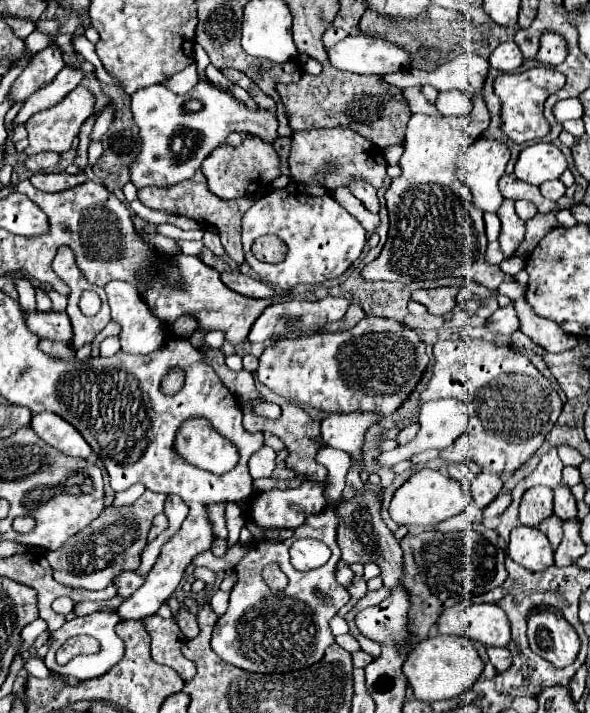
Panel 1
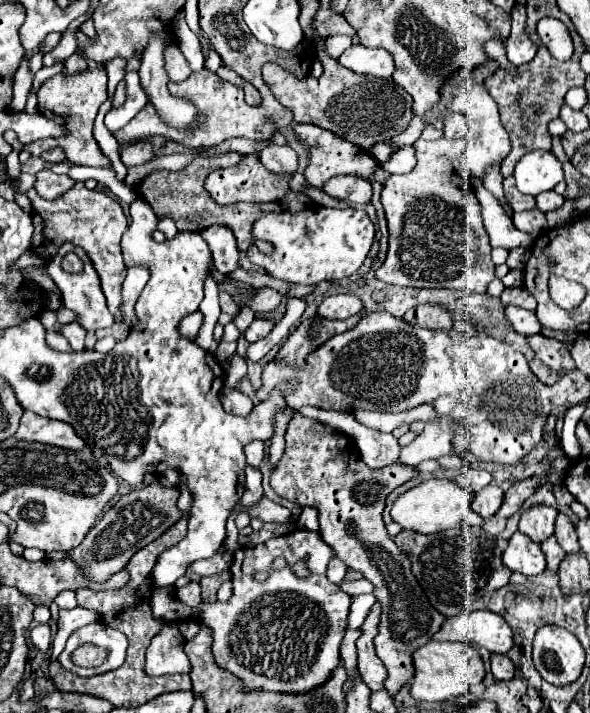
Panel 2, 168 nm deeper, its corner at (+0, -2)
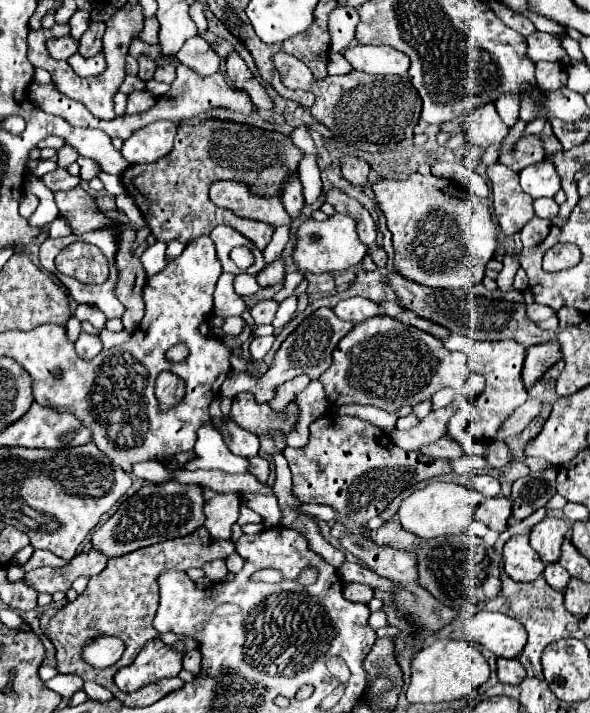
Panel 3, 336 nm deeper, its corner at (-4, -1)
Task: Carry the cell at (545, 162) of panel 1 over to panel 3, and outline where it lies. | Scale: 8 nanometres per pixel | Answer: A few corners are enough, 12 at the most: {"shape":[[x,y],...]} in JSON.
{"shape":[[549,161],[529,165],[521,189],[533,199],[555,197],[561,179]]}

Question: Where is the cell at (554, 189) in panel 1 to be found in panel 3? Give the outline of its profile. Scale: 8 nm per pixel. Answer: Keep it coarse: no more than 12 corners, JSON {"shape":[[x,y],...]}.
{"shape":[[535,199],[535,215],[553,219],[559,211],[555,199]]}

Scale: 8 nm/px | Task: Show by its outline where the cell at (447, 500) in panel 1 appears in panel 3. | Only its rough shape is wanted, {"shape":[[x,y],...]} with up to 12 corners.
{"shape":[[431,483],[403,499],[405,531],[433,539],[463,533],[483,495]]}

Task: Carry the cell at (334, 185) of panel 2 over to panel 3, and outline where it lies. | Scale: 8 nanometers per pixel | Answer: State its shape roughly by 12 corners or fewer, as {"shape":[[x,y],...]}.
{"shape":[[345,155],[341,171],[353,185],[365,185],[369,163]]}

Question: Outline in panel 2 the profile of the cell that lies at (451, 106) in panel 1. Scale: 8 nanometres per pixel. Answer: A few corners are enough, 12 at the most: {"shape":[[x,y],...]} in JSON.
{"shape":[[451,112],[443,126],[445,138],[463,138],[467,120],[461,112]]}

